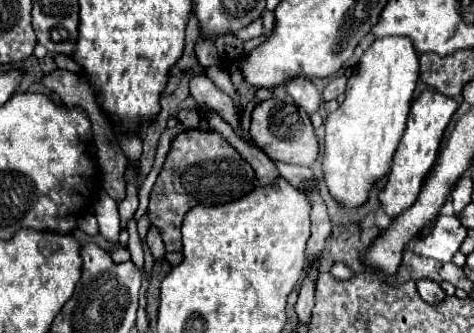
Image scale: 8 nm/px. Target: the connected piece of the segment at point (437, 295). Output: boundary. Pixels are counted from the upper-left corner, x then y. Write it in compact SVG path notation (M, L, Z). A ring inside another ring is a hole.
M419 279L417 281L417 291L419 291L421 299L429 305L439 305L445 299L445 293L441 291L439 283L429 281L429 279Z

